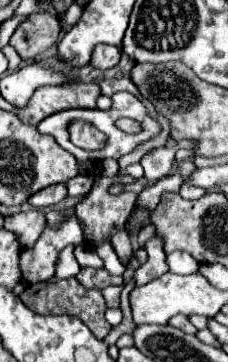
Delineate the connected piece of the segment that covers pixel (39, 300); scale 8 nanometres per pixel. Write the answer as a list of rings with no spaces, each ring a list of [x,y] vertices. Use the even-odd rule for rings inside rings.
[[[67,278],[67,280],[47,280],[47,282],[37,282],[37,284],[31,284],[25,288],[25,292],[21,294],[21,300],[37,314],[69,314],[69,316],[75,316],[79,320],[83,320],[89,330],[99,338],[103,340],[109,330],[111,330],[111,324],[105,320],[105,298],[101,294],[101,290],[87,290],[83,284],[79,284],[77,278]]]

